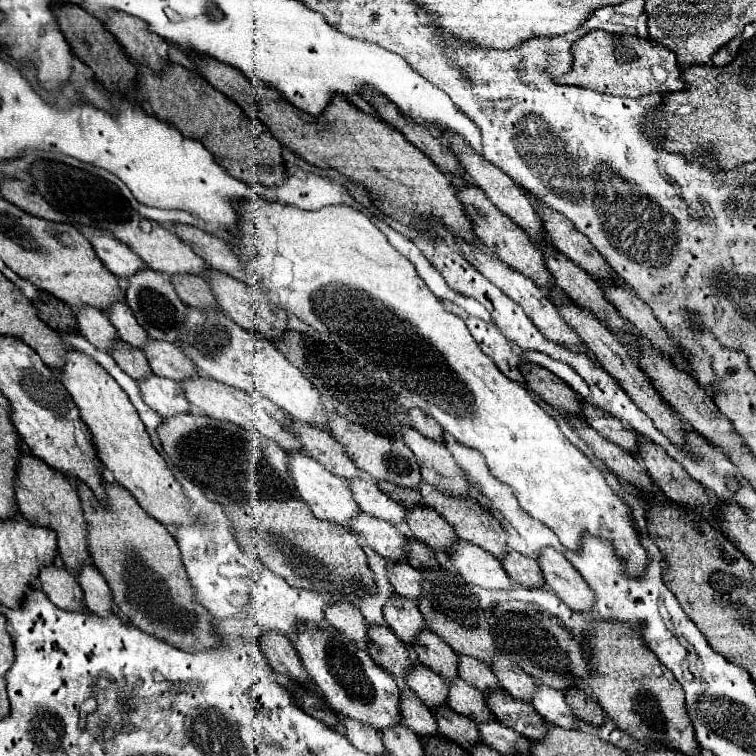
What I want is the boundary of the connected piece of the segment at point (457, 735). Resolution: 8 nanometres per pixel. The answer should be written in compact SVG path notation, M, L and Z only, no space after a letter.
M437 706L431 710L435 720L437 720L437 726L439 726L439 734L461 744L463 748L469 748L471 744L479 742L479 732L477 732L477 726L471 718L463 716L463 714L457 714L455 710L451 710L449 706Z

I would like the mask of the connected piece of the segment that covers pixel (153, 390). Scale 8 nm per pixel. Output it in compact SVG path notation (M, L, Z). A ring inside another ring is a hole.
M149 374L139 380L141 398L147 406L151 406L161 418L169 418L179 412L191 412L191 404L187 402L181 386L175 380L167 380L163 376Z

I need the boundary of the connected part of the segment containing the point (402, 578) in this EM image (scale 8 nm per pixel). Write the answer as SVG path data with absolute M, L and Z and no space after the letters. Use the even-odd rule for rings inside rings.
M387 564L387 576L397 594L417 602L421 596L421 572L409 564Z

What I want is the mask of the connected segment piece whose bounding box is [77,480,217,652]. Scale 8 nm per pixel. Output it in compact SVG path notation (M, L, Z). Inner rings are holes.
M77 480L77 494L81 498L81 508L83 508L83 518L87 522L87 544L89 544L89 554L93 558L93 564L99 568L103 574L105 582L111 588L113 600L119 608L119 612L131 620L131 624L139 626L141 630L167 640L175 644L177 648L183 650L205 650L215 646L215 636L213 636L213 626L211 626L211 614L193 598L193 590L187 582L187 572L183 568L183 562L179 558L179 548L171 532L159 524L155 518L147 516L139 502L127 492L121 484L117 482L107 482L103 480L105 488L105 504L97 500L93 490Z

